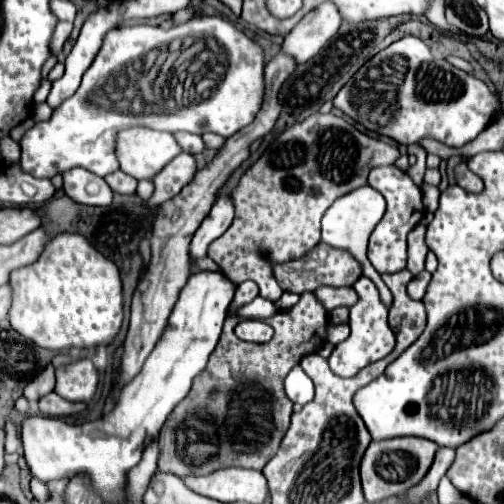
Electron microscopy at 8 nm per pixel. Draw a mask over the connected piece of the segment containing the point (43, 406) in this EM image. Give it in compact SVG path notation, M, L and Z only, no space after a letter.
M48 393L48 395L40 397L38 407L48 417L66 417L66 415L72 415L72 413L80 413L86 405L84 403L66 401L60 395L56 395L56 393Z

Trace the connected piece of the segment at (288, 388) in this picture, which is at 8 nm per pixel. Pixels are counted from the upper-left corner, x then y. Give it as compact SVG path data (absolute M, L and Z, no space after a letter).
M296 365L284 379L284 391L288 399L296 405L306 405L314 397L314 385L312 379L302 371L300 365Z

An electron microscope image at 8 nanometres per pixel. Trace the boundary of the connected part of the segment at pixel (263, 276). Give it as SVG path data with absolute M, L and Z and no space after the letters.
M334 113L310 115L306 121L296 123L290 129L286 129L284 133L280 133L276 137L276 141L264 151L264 155L242 175L238 187L232 191L232 199L236 203L236 217L234 217L232 225L228 227L228 231L222 237L218 237L216 241L212 241L212 245L208 247L208 257L214 259L216 265L234 283L240 283L228 315L236 317L240 307L244 307L252 299L256 299L258 287L260 287L260 297L264 297L268 301L278 301L284 291L280 289L278 281L274 279L272 267L276 263L300 259L312 247L316 247L320 243L320 219L322 219L324 211L338 197L366 185L366 177L372 167L392 165L398 157L400 157L400 151L396 145L382 141L382 139L372 139L372 137L360 133L344 117L338 117Z

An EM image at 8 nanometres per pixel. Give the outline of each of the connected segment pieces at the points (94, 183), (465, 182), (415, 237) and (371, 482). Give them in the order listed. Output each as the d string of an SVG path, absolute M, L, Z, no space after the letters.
M82 167L64 171L62 179L66 195L76 203L94 207L108 207L112 203L112 189L106 185L106 181Z
M464 163L456 165L456 183L458 183L462 189L472 191L472 193L480 193L480 191L484 189L482 179L480 179L476 173L472 173L472 171L468 169L468 165L464 165Z
M416 225L416 229L412 229L412 233L408 235L408 265L406 265L406 269L412 275L418 275L420 271L424 271L424 259L428 253L428 247L424 245L424 233L426 233L426 225Z
M394 437L384 441L372 441L362 457L360 475L362 475L362 489L368 503L378 503L388 499L390 495L402 495L410 487L418 485L422 477L428 473L438 445L428 439L420 437Z

